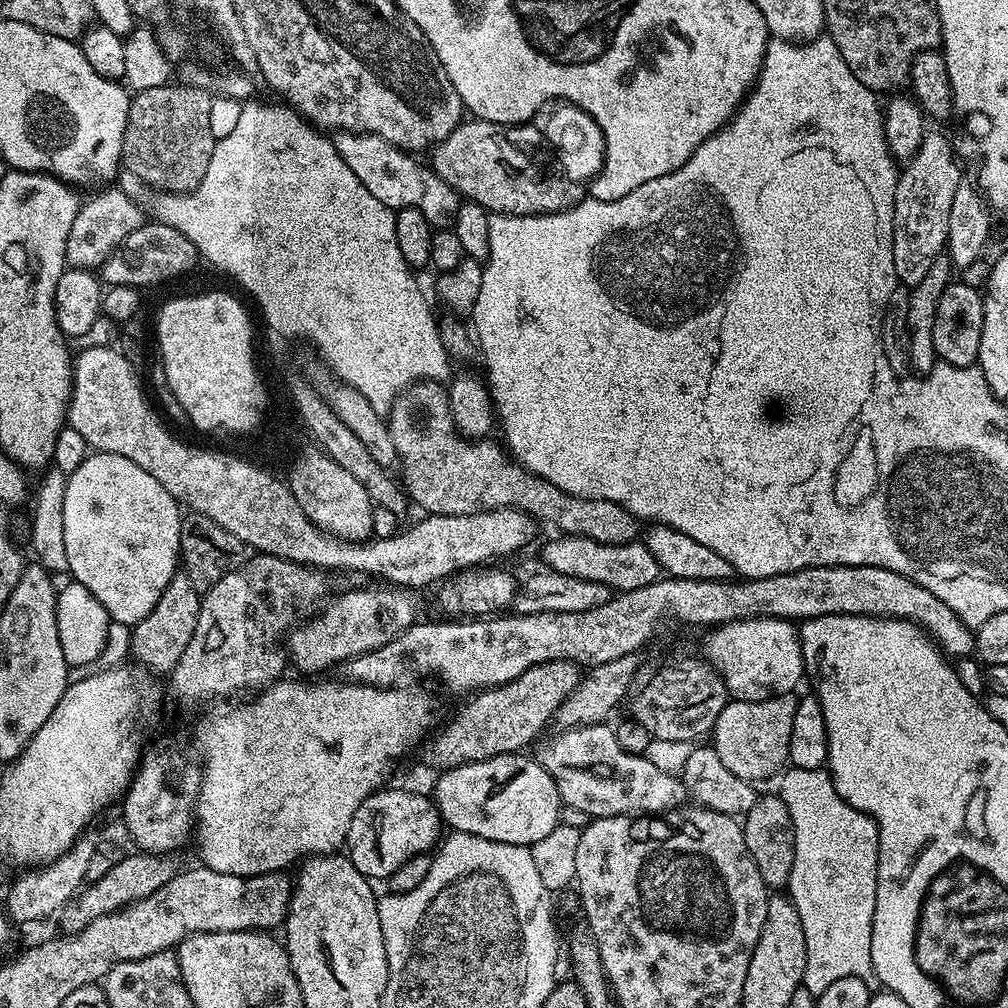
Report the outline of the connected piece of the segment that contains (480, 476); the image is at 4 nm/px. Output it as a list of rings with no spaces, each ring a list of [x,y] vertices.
[[[422,380],[405,388],[404,391],[396,395],[395,402],[392,403],[392,407],[388,409],[386,413],[386,423],[388,426],[388,436],[394,440],[394,450],[398,452],[398,472],[401,472],[401,474],[404,475],[404,480],[402,479],[402,487],[407,493],[409,501],[411,501],[415,507],[417,504],[418,507],[425,508],[423,510],[425,513],[434,515],[472,515],[475,512],[494,511],[496,508],[517,508],[535,518],[537,521],[540,521],[542,524],[544,522],[549,524],[552,528],[557,528],[557,530],[560,531],[557,533],[563,534],[564,536],[585,536],[599,544],[631,544],[641,535],[641,521],[633,516],[632,513],[627,512],[618,502],[610,502],[609,500],[587,500],[581,496],[565,496],[564,492],[555,488],[550,481],[541,480],[540,477],[529,472],[523,464],[513,459],[513,457],[509,455],[501,445],[500,449],[498,445],[491,444],[491,439],[476,438],[471,440],[457,432],[456,423],[454,422],[452,411],[450,410],[448,393],[443,383],[435,380]]]

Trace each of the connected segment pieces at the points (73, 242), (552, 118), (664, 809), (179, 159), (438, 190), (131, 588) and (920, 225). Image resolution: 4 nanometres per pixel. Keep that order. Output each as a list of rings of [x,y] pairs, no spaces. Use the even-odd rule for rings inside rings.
[[[108,186],[92,195],[96,194],[81,203],[74,226],[70,226],[70,234],[66,238],[66,264],[69,268],[99,269],[106,257],[146,222],[144,211],[130,202],[119,188]]]
[[[568,96],[558,98],[553,104],[543,104],[539,115],[540,132],[556,147],[555,155],[564,175],[572,180],[590,182],[606,170],[604,155],[608,152],[608,143],[602,134],[604,124],[600,124],[600,116],[596,116],[596,112],[588,112],[580,100],[572,100],[572,96]]]
[[[607,723],[581,724],[564,728],[561,733],[538,753],[540,765],[554,778],[554,786],[558,786],[561,805],[569,804],[574,811],[585,812],[588,818],[599,818],[667,814],[685,803],[683,779],[659,769],[646,755],[635,756],[622,750],[615,727]]]
[[[169,82],[156,89],[137,91],[128,102],[126,130],[122,138],[122,164],[130,174],[137,176],[143,184],[169,194],[192,192],[206,178],[206,166],[214,154],[216,139],[210,130],[210,114],[214,110],[213,93],[208,88],[183,86]]]
[[[337,131],[334,143],[338,154],[354,170],[354,174],[378,198],[378,202],[387,208],[399,210],[413,208],[422,210],[433,226],[448,226],[456,219],[456,212],[460,209],[462,197],[459,192],[442,178],[427,163],[419,164],[415,155],[409,154],[397,144],[383,140],[381,136],[371,136],[369,132],[342,132]]]
[[[93,451],[78,470],[67,473],[62,534],[66,534],[68,572],[75,583],[86,586],[102,602],[111,623],[134,626],[154,610],[162,590],[178,572],[181,519],[182,508],[176,499],[155,478],[150,478],[142,466],[134,466],[130,458]]]
[[[929,131],[912,159],[903,165],[896,181],[894,218],[892,219],[894,222],[892,250],[894,252],[895,274],[901,285],[908,288],[917,285],[926,276],[937,257],[945,251],[949,234],[950,207],[961,182],[960,164],[956,161],[955,154],[952,153],[951,142],[940,132]]]

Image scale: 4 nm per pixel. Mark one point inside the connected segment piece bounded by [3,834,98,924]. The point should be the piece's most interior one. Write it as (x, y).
(43, 890)

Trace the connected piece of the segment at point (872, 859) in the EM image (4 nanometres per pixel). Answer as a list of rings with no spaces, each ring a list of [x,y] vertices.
[[[789,767],[779,780],[778,794],[782,802],[786,802],[786,810],[790,810],[790,818],[794,822],[794,866],[786,885],[786,892],[798,910],[798,918],[802,918],[802,930],[806,934],[806,970],[803,987],[818,997],[822,990],[826,990],[826,986],[838,982],[838,978],[853,976],[862,978],[862,982],[870,986],[875,985],[877,978],[870,958],[870,938],[876,905],[876,821],[840,797],[831,775],[824,768],[802,770]]]

